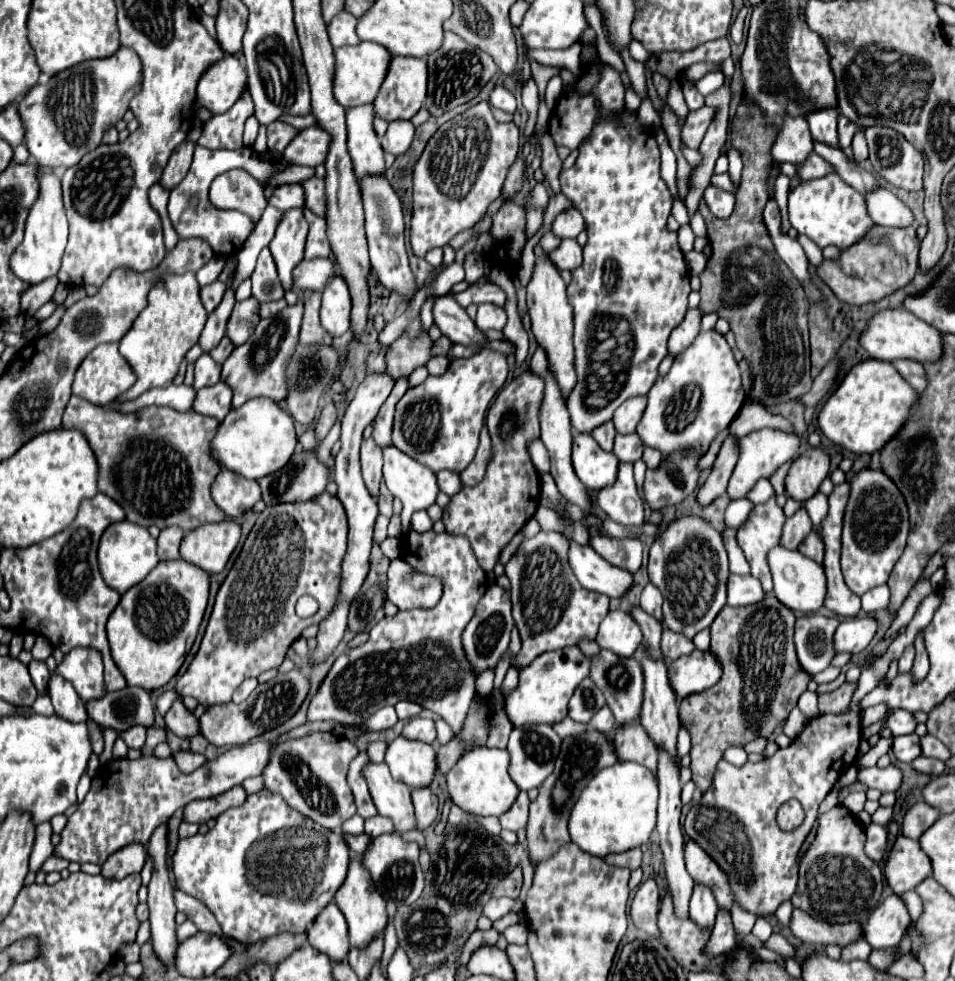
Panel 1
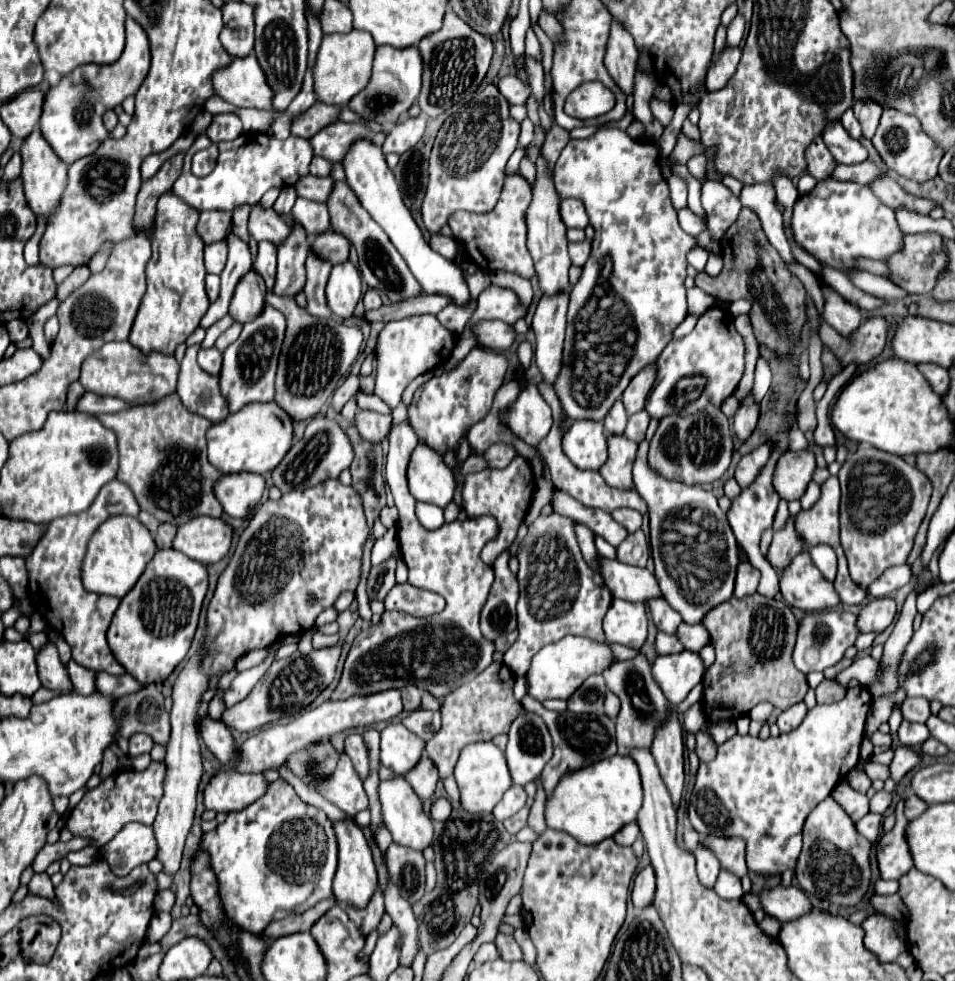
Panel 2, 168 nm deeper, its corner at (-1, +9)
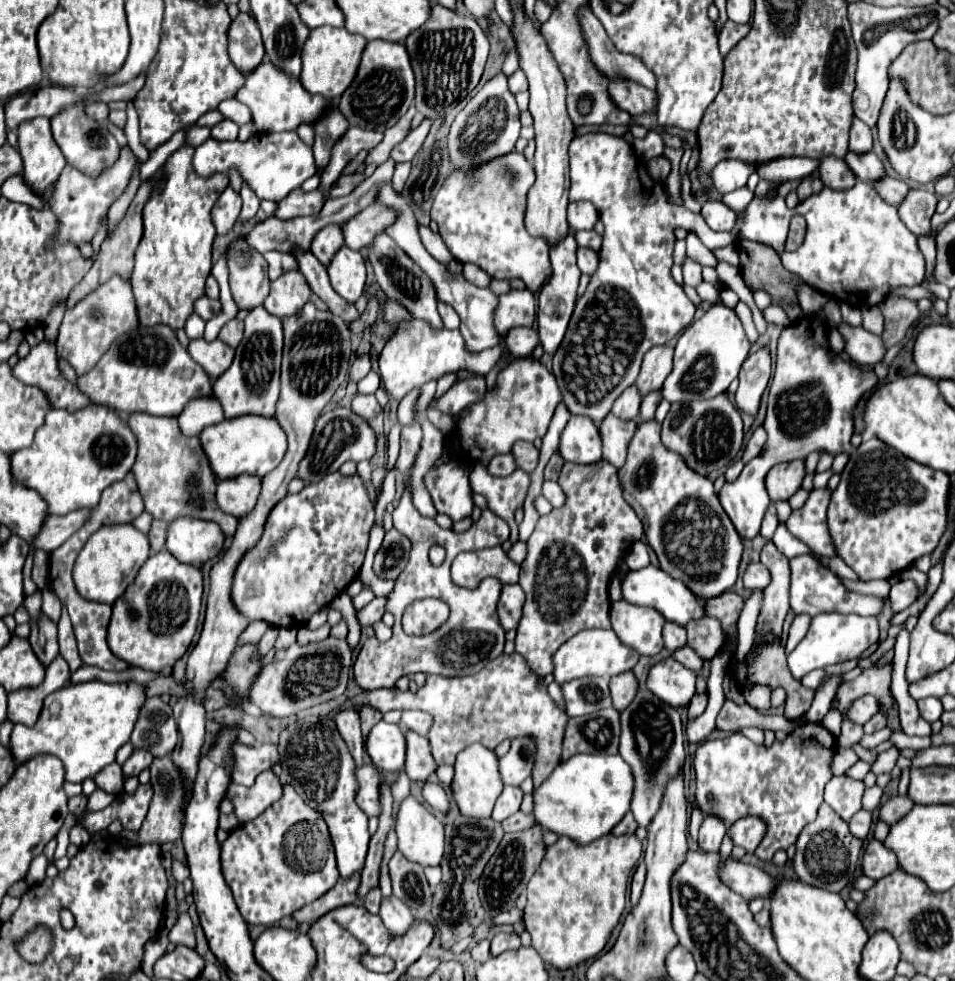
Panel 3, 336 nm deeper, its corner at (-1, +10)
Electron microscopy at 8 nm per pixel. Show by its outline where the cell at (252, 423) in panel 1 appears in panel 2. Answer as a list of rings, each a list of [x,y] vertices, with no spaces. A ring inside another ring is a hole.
[[[247,404],[237,414],[229,414],[225,420],[211,424],[207,430],[207,446],[209,446],[209,462],[221,474],[235,474],[235,472],[257,472],[265,474],[271,472],[291,448],[293,438],[293,422],[289,416],[275,404]]]

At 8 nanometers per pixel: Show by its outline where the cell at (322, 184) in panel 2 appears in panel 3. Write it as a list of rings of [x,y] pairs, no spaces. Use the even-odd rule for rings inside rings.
[[[353,173],[353,175],[341,175],[333,185],[331,185],[331,199],[333,197],[341,197],[341,195],[349,195],[365,177],[361,173]]]

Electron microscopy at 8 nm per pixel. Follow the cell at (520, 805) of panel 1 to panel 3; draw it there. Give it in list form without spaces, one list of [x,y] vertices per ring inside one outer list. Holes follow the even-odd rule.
[[[505,787],[503,793],[499,795],[497,803],[495,803],[493,819],[495,821],[503,821],[509,815],[517,813],[519,811],[519,805],[521,805],[521,799],[523,799],[523,791],[519,787]]]

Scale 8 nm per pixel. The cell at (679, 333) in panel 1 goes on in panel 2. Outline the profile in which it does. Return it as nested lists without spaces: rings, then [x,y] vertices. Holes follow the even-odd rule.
[[[697,286],[687,290],[687,302],[689,302],[689,314],[703,314],[715,304],[715,300]]]

